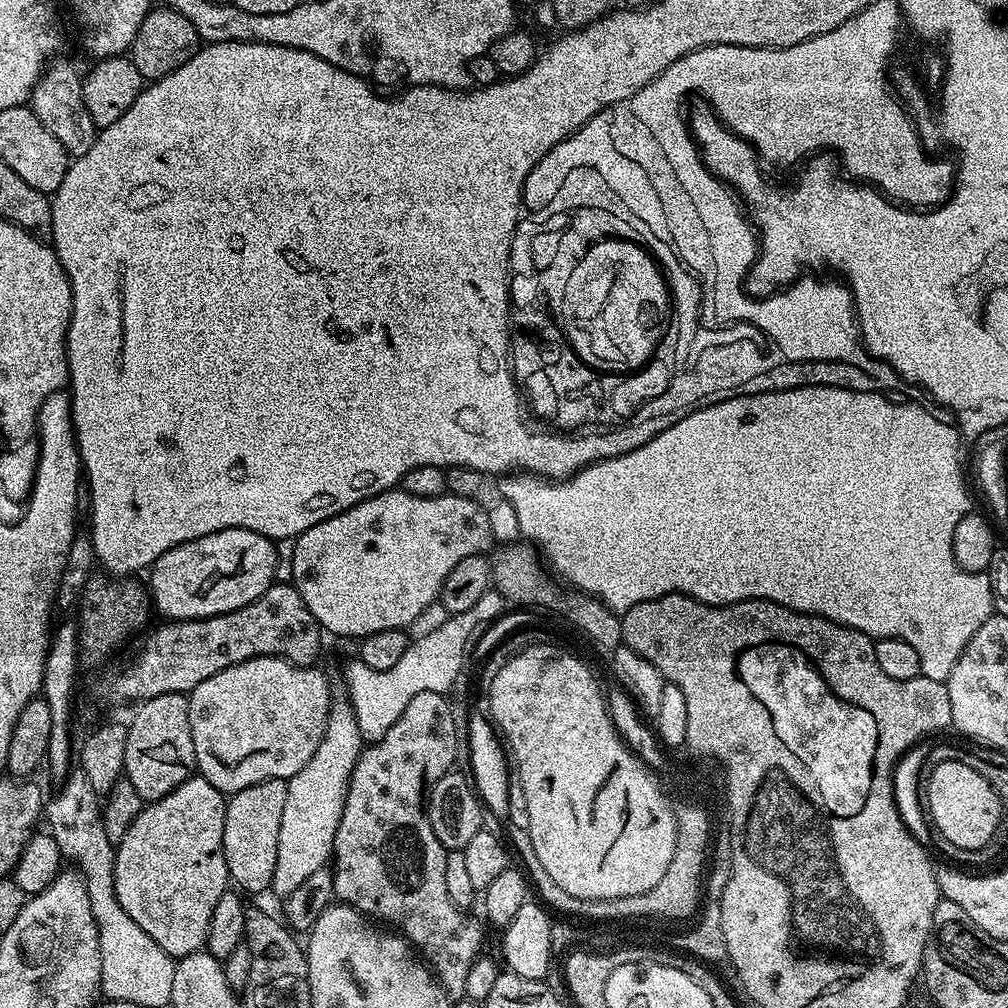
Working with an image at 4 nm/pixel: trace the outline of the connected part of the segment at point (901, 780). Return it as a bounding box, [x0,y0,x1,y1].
[894,742,982,866]

